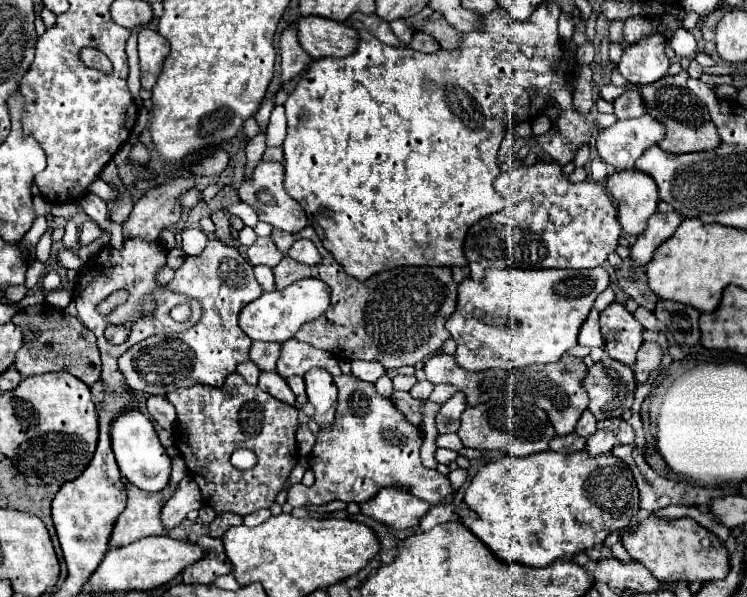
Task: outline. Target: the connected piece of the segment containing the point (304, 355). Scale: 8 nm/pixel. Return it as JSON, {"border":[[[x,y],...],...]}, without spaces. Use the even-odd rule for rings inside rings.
{"border":[[[290,339],[290,341],[282,343],[282,355],[278,359],[276,371],[284,379],[294,377],[294,375],[304,375],[312,367],[328,369],[334,377],[342,374],[339,367],[339,359],[334,359],[332,353],[320,351],[320,349],[312,347],[312,345],[306,345],[306,343],[296,341],[296,339]]]}

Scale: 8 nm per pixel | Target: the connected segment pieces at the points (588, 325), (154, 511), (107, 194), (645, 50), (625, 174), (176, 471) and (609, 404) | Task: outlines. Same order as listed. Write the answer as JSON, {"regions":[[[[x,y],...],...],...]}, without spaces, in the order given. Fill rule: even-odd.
{"regions":[[[[592,309],[586,323],[580,329],[580,337],[578,337],[580,345],[586,347],[604,347],[604,337],[600,335],[600,323],[598,323],[598,311]]],[[[170,483],[164,491],[146,493],[134,485],[126,485],[128,505],[114,525],[110,545],[128,545],[148,535],[172,535],[186,539],[186,531],[182,527],[166,529],[160,521],[160,507],[166,499],[172,497],[174,489],[176,487]]],[[[97,178],[88,188],[90,193],[98,195],[101,199],[108,202],[113,200],[116,193],[112,188],[104,182],[101,178]]],[[[654,35],[630,47],[630,75],[634,75],[634,81],[650,83],[666,75],[670,61],[664,53],[664,43],[664,37]]],[[[638,169],[616,171],[608,179],[608,191],[618,205],[618,221],[624,235],[638,237],[646,229],[646,221],[656,213],[658,189],[650,175]]],[[[177,455],[171,459],[171,482],[178,484],[188,473],[187,467],[184,463],[184,459]]],[[[604,357],[594,363],[584,379],[584,389],[590,395],[588,409],[594,413],[596,421],[620,417],[634,403],[636,381],[628,365]]]]}

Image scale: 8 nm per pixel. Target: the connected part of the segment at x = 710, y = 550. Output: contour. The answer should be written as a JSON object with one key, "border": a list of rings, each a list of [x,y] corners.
{"border":[[[654,515],[642,519],[632,533],[622,535],[626,551],[634,561],[642,563],[660,581],[714,581],[724,579],[730,571],[730,553],[724,543],[694,519],[658,519]]]}

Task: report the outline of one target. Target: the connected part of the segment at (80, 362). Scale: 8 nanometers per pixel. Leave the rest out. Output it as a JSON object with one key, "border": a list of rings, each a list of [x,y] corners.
{"border":[[[36,305],[36,307],[26,307],[16,313],[12,319],[14,325],[18,325],[24,331],[26,343],[24,347],[16,353],[16,363],[14,367],[24,375],[42,375],[50,371],[68,371],[86,385],[94,385],[100,379],[102,363],[100,363],[100,351],[96,345],[96,337],[92,331],[88,331],[76,317],[48,305]]]}

